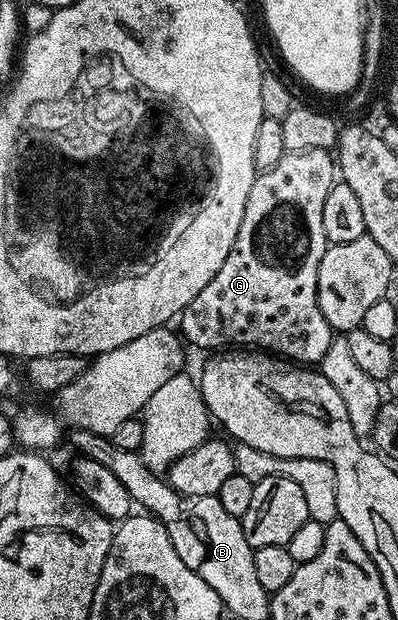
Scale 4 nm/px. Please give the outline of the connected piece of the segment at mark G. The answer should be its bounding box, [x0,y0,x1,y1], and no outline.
[177,150,337,366]

